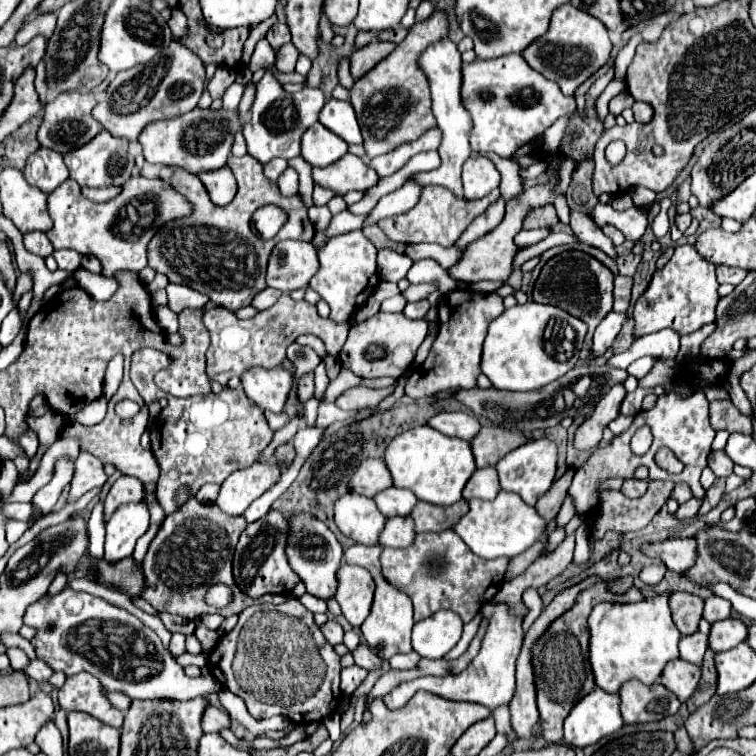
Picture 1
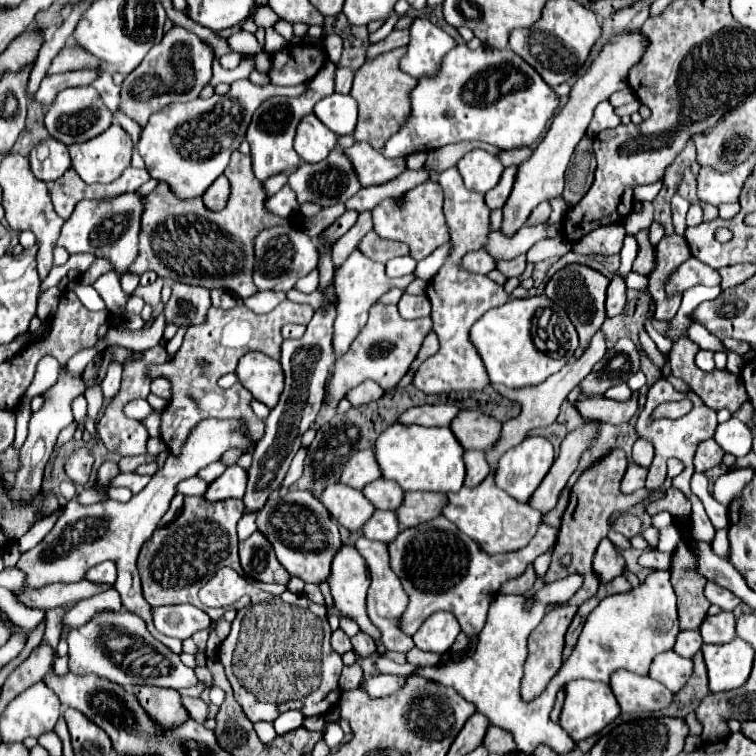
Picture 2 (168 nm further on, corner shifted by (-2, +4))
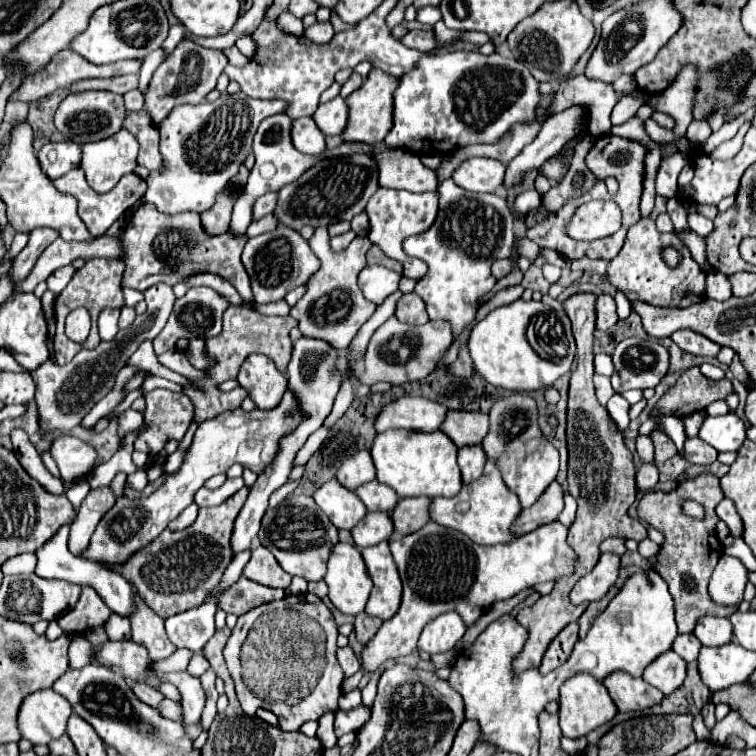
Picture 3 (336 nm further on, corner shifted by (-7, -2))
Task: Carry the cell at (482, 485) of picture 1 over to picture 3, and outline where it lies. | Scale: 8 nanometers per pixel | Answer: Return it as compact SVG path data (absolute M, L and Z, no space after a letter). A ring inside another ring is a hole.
M481 445L461 447L459 453L457 453L457 463L459 463L459 469L461 469L463 483L475 481L483 473L485 461L487 461L487 457L485 457L485 451L481 449Z

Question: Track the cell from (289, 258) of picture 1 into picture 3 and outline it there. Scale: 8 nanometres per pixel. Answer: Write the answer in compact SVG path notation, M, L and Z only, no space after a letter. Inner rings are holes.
M279 225L277 229L257 235L245 243L243 267L249 275L255 303L271 303L283 299L291 289L307 283L307 279L319 269L319 259L311 251L309 243L293 229Z

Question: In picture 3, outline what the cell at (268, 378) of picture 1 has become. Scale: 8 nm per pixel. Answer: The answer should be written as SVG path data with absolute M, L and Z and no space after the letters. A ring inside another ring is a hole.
M249 355L239 369L237 381L247 389L257 409L273 409L287 389L287 377L265 355Z

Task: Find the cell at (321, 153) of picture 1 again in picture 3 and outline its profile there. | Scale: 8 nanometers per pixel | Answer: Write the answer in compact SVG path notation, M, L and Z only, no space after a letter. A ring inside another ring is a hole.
M301 117L295 119L291 125L291 141L295 149L307 155L319 155L323 153L325 147L325 135L319 131L315 121L311 117Z

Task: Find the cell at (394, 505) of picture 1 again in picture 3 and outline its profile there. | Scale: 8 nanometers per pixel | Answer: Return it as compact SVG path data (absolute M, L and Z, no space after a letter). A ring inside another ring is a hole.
M379 481L363 483L361 487L355 489L355 493L363 501L367 511L387 511L387 513L391 513L391 509L395 509L395 505L399 501L397 493L391 487L379 483Z

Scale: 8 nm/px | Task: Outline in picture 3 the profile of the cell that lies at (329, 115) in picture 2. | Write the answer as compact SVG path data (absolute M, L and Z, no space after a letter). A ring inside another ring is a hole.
M335 97L329 103L321 103L313 115L313 121L325 135L341 135L347 125L347 105L345 99Z

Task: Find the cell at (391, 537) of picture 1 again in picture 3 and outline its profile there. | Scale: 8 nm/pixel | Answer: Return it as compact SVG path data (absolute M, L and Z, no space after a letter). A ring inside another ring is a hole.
M367 513L353 529L353 541L359 549L377 545L381 541L387 541L393 533L393 523L389 513Z

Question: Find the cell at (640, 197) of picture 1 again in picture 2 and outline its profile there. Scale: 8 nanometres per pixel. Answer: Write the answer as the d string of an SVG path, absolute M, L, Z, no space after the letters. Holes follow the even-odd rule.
M644 201L643 209L639 212L632 212L627 216L623 225L628 234L636 234L641 230L649 229L654 220L654 208L652 202Z

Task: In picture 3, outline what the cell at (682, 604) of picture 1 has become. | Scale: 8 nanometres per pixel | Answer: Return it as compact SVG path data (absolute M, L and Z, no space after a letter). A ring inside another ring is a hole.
M701 473L697 477L691 477L683 483L679 483L669 493L661 491L661 489L647 491L641 497L639 507L637 507L639 519L645 521L647 525L653 525L655 529L659 529L665 537L659 551L647 559L647 565L655 573L659 573L665 579L665 583L669 585L669 593L675 601L675 621L677 621L679 633L693 633L697 621L705 615L731 617L739 609L739 605L723 607L723 605L711 601L711 595L707 591L711 573L713 573L719 557L723 555L721 541L715 535L715 525L719 521L719 517L715 513L715 505L721 499L723 499L723 491L719 487L719 477L715 477L713 473ZM683 501L695 501L695 503L703 505L705 517L703 519L687 517L683 513Z

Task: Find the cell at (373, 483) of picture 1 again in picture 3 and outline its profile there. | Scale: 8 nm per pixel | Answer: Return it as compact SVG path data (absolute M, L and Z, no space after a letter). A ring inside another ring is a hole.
M363 449L363 451L357 451L353 457L349 457L349 459L337 469L335 479L337 479L343 487L347 487L347 489L351 489L351 491L355 491L359 485L363 485L363 483L375 479L375 467L373 467L373 461L371 461L369 451Z

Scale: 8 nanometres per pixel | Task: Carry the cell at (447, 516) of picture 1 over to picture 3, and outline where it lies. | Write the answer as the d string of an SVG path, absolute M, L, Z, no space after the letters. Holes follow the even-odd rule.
M429 497L399 499L391 511L391 521L397 535L411 535L429 521Z

